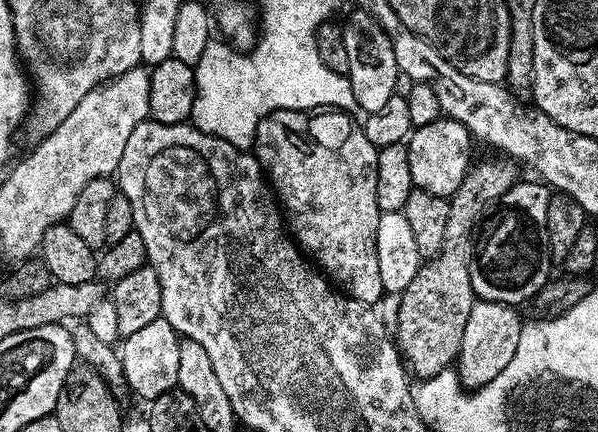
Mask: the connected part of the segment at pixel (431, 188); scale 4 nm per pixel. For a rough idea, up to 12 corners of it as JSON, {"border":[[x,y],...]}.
{"border":[[441,117],[406,139],[413,188],[451,197],[473,162],[471,132]]}

